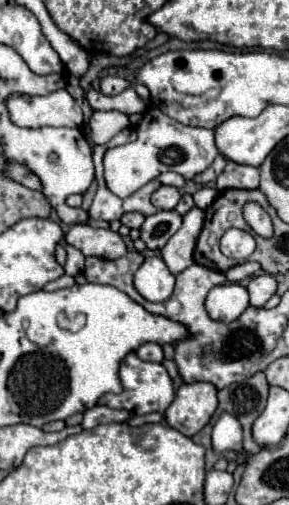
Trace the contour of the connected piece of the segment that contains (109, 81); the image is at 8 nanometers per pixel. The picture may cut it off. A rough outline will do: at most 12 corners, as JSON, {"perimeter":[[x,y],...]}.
{"perimeter":[[103,76],[99,90],[115,96],[131,84],[117,76]]}

